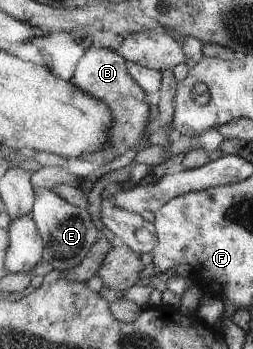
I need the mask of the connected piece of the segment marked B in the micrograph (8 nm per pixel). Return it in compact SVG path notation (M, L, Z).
M91 45L78 61L76 73L73 74L70 81L76 87L88 92L88 95L107 103L115 117L115 126L112 126L109 131L109 146L91 154L82 154L79 157L80 161L91 161L96 165L106 165L106 163L118 159L120 155L128 153L130 149L138 152L150 145L146 131L148 131L148 123L150 123L152 105L148 103L147 91L144 91L144 88L136 83L136 80L130 75L128 71L129 63L118 52L98 48L94 45Z

